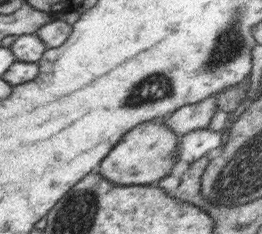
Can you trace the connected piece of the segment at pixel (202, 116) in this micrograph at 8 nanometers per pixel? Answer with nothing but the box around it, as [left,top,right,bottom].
[164,95,217,136]

